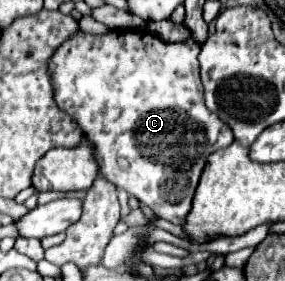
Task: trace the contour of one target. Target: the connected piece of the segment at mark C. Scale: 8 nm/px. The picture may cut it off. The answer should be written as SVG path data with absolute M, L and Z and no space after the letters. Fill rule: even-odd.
M76 31L72 37L68 37L50 57L48 61L48 77L54 89L54 101L60 105L60 109L64 113L68 113L82 129L82 135L90 141L92 149L94 149L94 161L98 163L100 175L106 177L110 183L114 183L118 189L128 191L132 197L136 197L142 205L150 207L158 217L168 219L170 223L182 225L186 213L192 207L192 197L200 179L200 173L206 165L206 159L210 153L228 147L234 141L234 135L230 133L230 127L220 119L214 117L214 113L210 113L210 109L206 109L204 101L202 101L202 81L200 81L200 69L198 69L198 53L200 53L200 43L194 39L188 41L180 41L180 43L172 43L172 41L164 41L160 37L154 37L146 31L106 31L102 35L94 35L94 33L84 33L84 31Z

